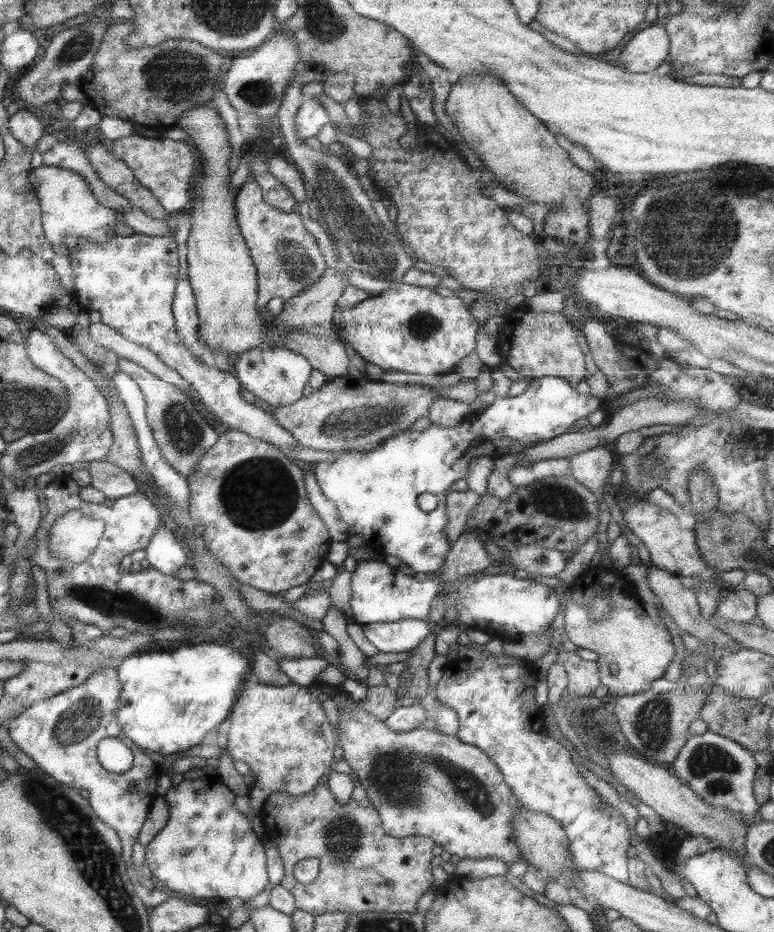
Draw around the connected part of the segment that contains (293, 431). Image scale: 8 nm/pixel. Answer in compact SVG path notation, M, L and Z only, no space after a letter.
M349 375L327 379L323 385L287 406L277 407L270 416L283 426L299 448L321 452L368 451L385 439L406 431L419 417L427 417L435 399L445 398L426 385L393 384L379 380L353 379Z

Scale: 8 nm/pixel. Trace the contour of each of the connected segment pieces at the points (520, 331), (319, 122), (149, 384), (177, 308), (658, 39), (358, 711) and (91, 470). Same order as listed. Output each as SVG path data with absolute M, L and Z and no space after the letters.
M531 312L522 314L519 326L515 326L515 338L509 336L509 352L502 356L517 374L528 379L539 377L559 377L572 387L584 380L586 376L583 353L577 345L572 325L561 312Z
M304 97L303 102L297 108L293 125L298 138L302 141L313 138L324 124L328 123L327 113L319 103L317 97Z
M117 358L117 369L135 381L143 396L145 419L151 429L155 444L159 447L160 457L176 473L187 480L187 475L193 469L193 465L197 463L197 459L203 457L207 449L215 443L218 435L193 409L192 399L187 394L181 393L172 384L163 382L141 366L123 360L123 358Z
M178 276L176 282L171 304L173 319L175 319L175 331L183 345L193 353L195 359L199 359L201 363L213 364L211 350L197 336L196 305L187 276Z
M651 24L634 34L621 51L619 66L635 73L652 73L668 53L669 39L661 25Z
M362 702L339 713L336 744L343 751L342 760L351 767L358 785L377 811L386 835L398 839L427 837L460 859L492 858L503 861L507 866L517 860L525 863L511 830L511 820L521 808L499 769L475 746L468 746L456 736L423 727L405 732L392 731L382 720L367 713Z
M104 459L89 462L87 471L90 476L89 485L106 498L121 498L141 490L136 479Z

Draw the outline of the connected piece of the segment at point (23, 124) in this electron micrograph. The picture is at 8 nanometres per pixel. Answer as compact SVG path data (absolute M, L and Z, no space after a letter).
M20 105L14 114L8 116L5 127L12 138L15 138L23 147L36 151L38 139L45 134L44 123L44 120L38 119L33 113L27 111L23 105Z

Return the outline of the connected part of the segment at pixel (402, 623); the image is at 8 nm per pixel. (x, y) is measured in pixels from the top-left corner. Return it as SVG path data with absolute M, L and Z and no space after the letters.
M402 619L363 625L367 642L382 653L401 653L415 649L435 627L420 619Z

